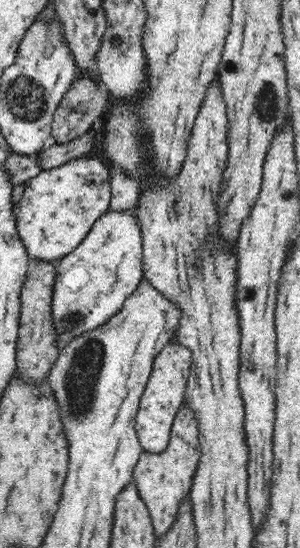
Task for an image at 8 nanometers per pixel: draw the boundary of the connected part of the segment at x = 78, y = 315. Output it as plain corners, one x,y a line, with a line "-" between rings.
129,210
107,211
93,223
81,244
71,254
67,254
57,262
51,315
53,315
52,327
57,333
56,343
59,344
59,349
65,349
77,336
99,328
109,318
117,315
125,300
143,281
142,250
142,232
137,217

